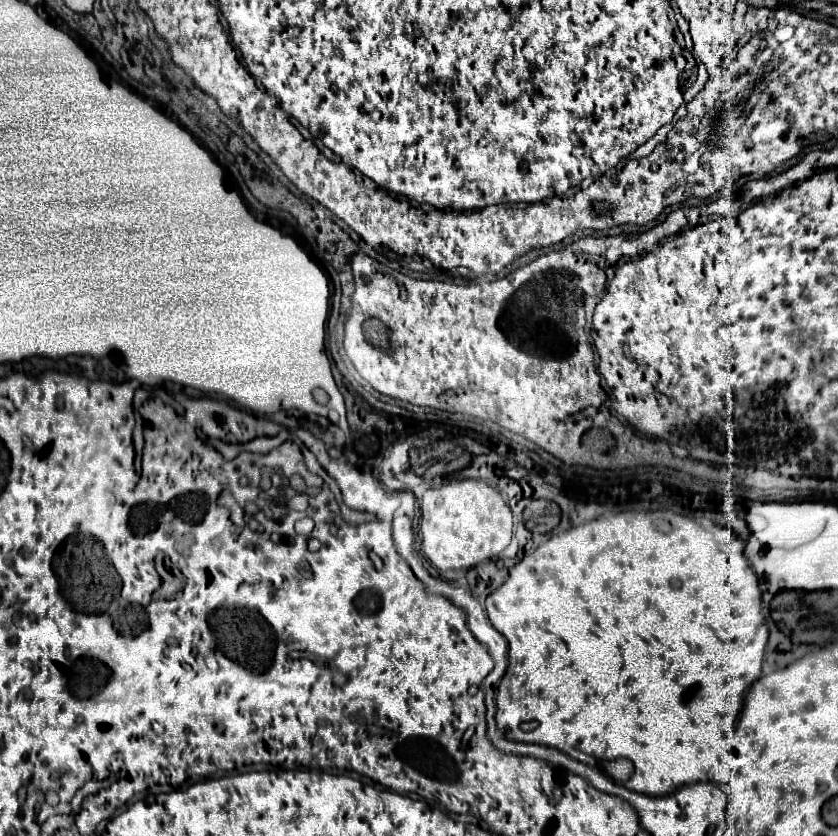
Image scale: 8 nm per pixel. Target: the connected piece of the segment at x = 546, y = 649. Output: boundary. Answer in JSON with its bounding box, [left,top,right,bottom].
[487,511,769,795]

